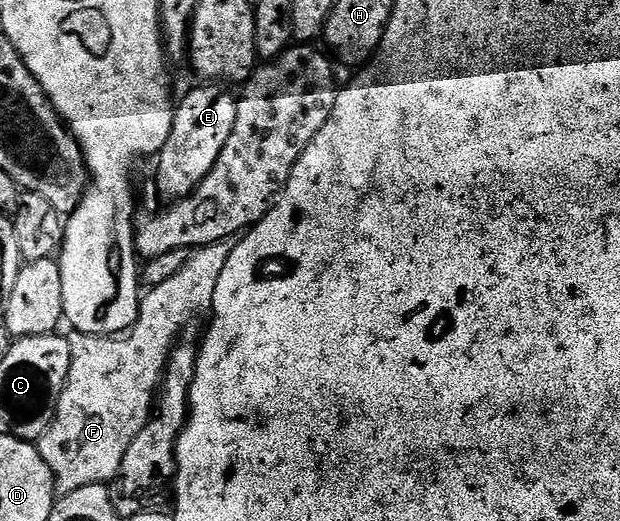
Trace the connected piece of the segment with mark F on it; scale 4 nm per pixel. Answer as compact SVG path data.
M225 240L196 248L188 256L185 267L181 267L181 271L177 271L173 279L165 279L165 283L148 288L142 294L137 319L126 333L109 337L75 333L70 338L71 362L67 382L55 404L51 425L37 442L39 454L55 476L56 494L72 493L90 485L107 485L118 477L121 459L125 459L129 443L137 439L145 423L153 416L159 383L167 369L167 358L180 340L179 332L190 321L197 320L202 313L206 314L210 310L213 295L217 291L217 279L221 279L221 271L229 259L231 247L232 242Z

